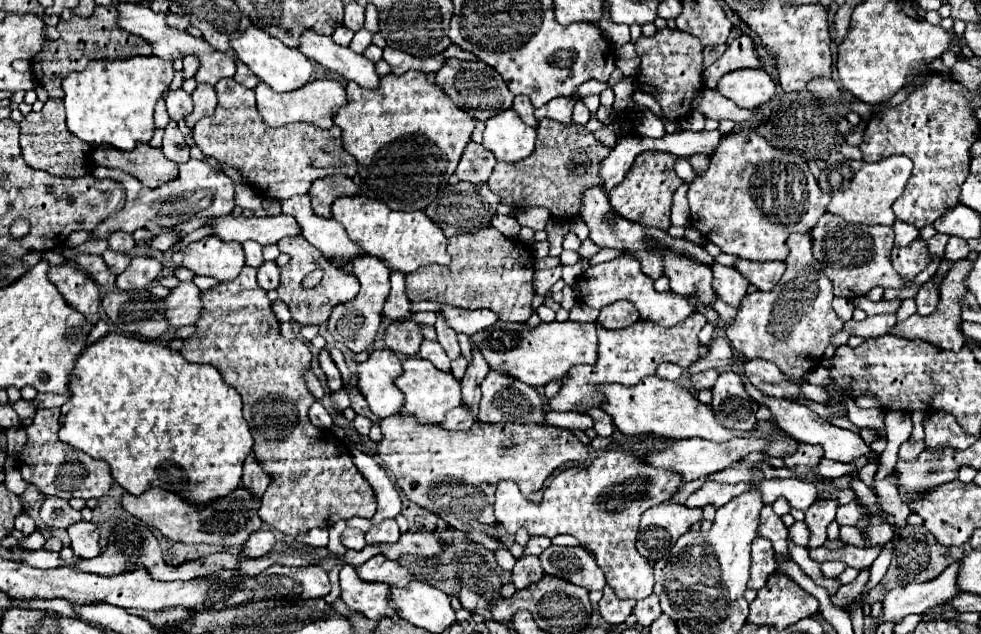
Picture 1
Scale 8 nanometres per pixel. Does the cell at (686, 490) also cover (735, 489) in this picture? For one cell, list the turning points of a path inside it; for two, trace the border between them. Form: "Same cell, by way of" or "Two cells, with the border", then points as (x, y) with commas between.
Two cells, with the border (684, 505), (687, 498), (693, 492), (699, 490), (705, 482), (711, 479)

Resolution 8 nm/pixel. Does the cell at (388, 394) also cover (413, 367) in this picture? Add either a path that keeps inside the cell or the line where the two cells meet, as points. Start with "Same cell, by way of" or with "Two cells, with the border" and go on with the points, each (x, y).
Two cells, with the border (398, 413), (404, 404), (404, 394), (395, 386), (394, 381), (397, 376), (402, 374), (402, 362)

